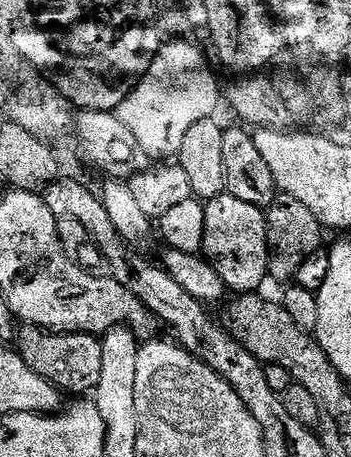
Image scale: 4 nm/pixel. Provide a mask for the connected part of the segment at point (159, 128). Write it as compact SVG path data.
M168 40L156 53L149 71L136 83L117 110L121 123L133 131L133 139L137 139L137 143L141 143L153 159L174 158L189 127L216 116L219 85L202 51L195 45L190 40Z

